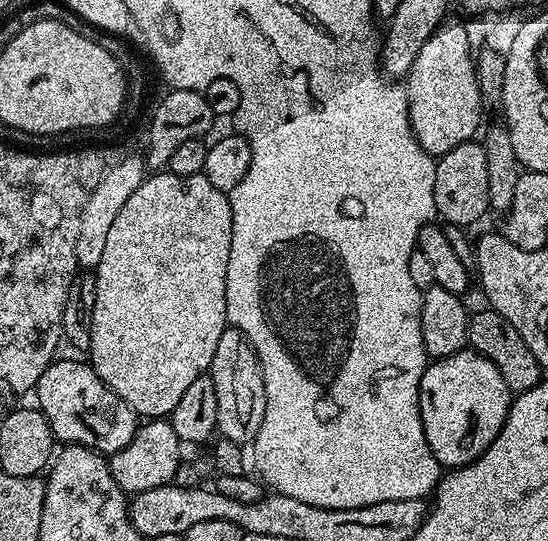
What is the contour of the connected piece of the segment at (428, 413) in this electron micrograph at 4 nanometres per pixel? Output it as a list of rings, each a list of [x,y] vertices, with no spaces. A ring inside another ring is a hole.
[[[467,348],[447,358],[433,359],[422,372],[418,407],[426,443],[428,448],[432,448],[432,456],[436,456],[439,466],[457,468],[475,462],[489,448],[492,440],[496,440],[510,411],[511,401],[512,392],[508,384],[504,384],[504,376],[500,376],[496,364],[492,364],[492,360],[488,360],[483,354],[477,354],[474,349]]]

